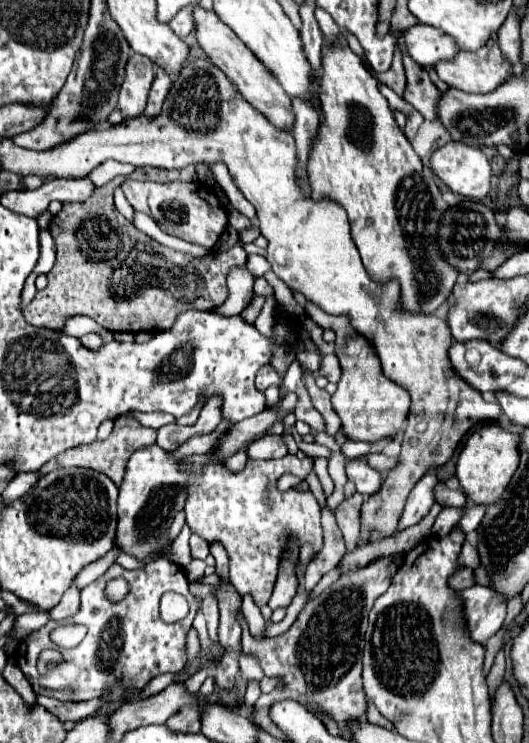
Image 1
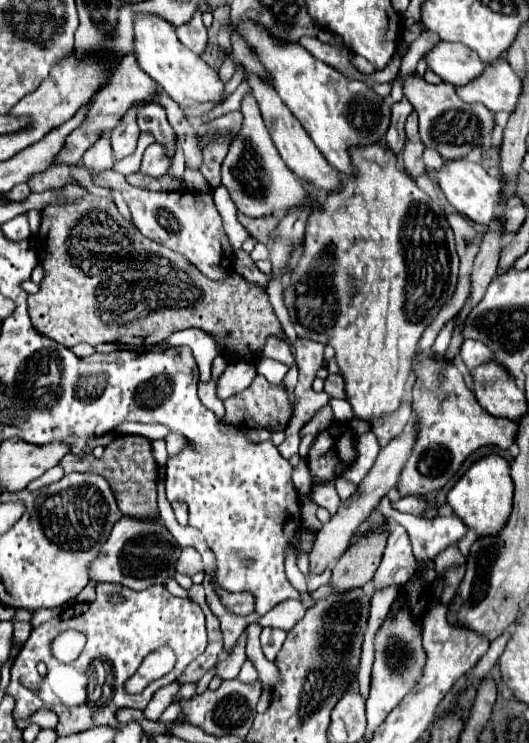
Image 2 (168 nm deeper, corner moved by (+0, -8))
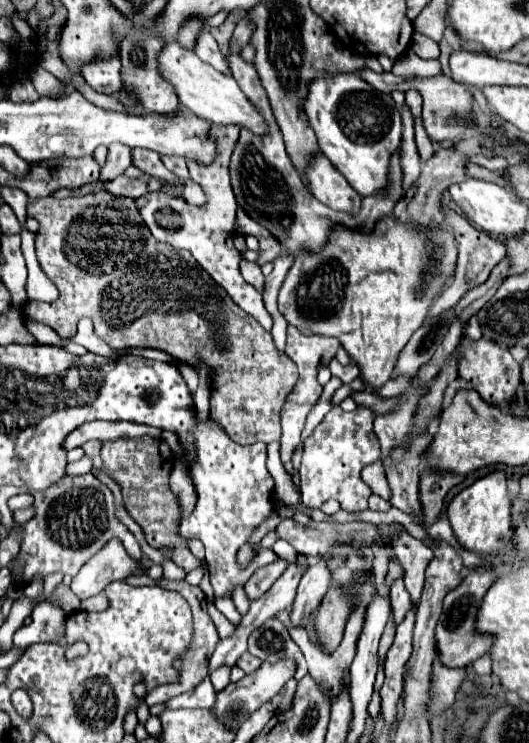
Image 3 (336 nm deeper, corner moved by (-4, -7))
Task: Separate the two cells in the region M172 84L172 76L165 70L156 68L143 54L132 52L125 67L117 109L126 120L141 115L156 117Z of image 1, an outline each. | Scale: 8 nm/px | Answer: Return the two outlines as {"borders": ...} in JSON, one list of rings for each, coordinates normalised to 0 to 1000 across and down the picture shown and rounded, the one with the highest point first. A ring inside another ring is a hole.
{"borders":[[[[250,70],[242,77],[221,139],[221,147],[229,148],[238,162],[270,155],[293,93],[291,83],[270,73]]],[[[297,90],[270,155],[278,159],[287,159],[302,152],[302,147],[306,147],[306,141],[325,113],[325,102],[312,98],[312,94]]]]}

